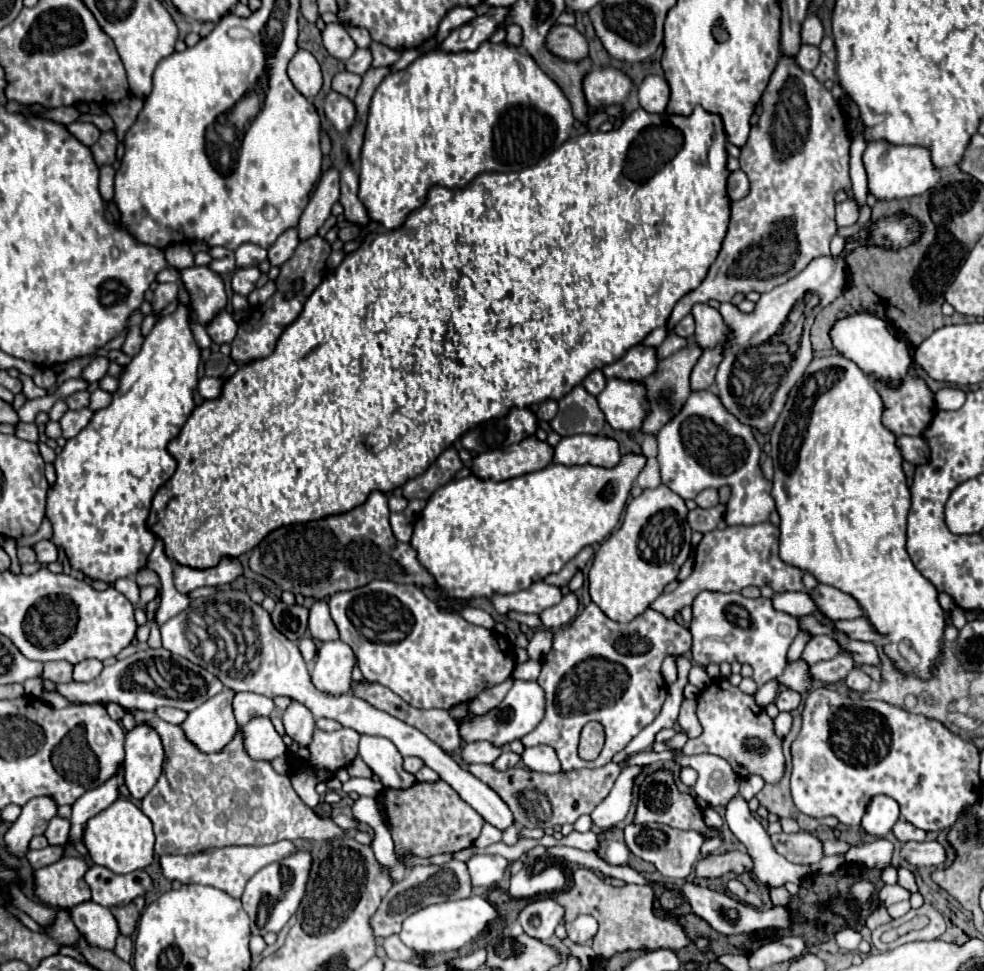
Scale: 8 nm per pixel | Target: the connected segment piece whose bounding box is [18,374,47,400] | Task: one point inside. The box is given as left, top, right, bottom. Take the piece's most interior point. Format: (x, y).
(31, 391)

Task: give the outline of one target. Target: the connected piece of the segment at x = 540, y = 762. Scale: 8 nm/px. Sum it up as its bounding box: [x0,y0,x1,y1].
[522,746,560,774]

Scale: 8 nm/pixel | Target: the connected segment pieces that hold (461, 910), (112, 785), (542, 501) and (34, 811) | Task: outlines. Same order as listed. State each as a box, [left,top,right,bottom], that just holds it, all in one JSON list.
[[400,896,498,954],[70,764,124,844],[412,454,646,600],[4,796,56,858]]

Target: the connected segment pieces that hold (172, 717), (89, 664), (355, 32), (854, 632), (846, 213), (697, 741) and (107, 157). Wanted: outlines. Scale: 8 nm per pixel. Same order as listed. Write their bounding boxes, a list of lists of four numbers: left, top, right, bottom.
[[156,708,186,724],[72,660,102,682],[344,24,372,48],[832,618,882,644],[836,198,858,226],[682,678,778,778],[90,130,118,166]]

